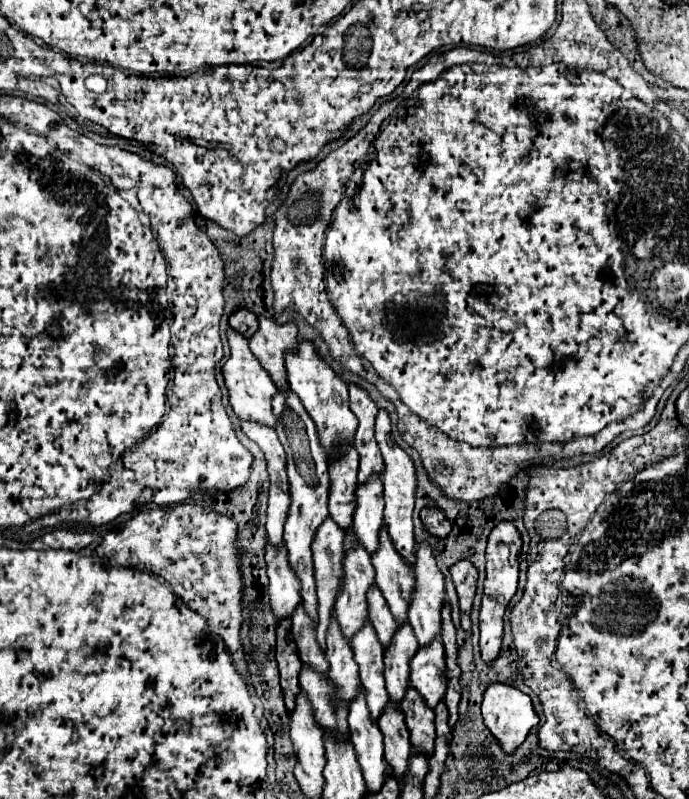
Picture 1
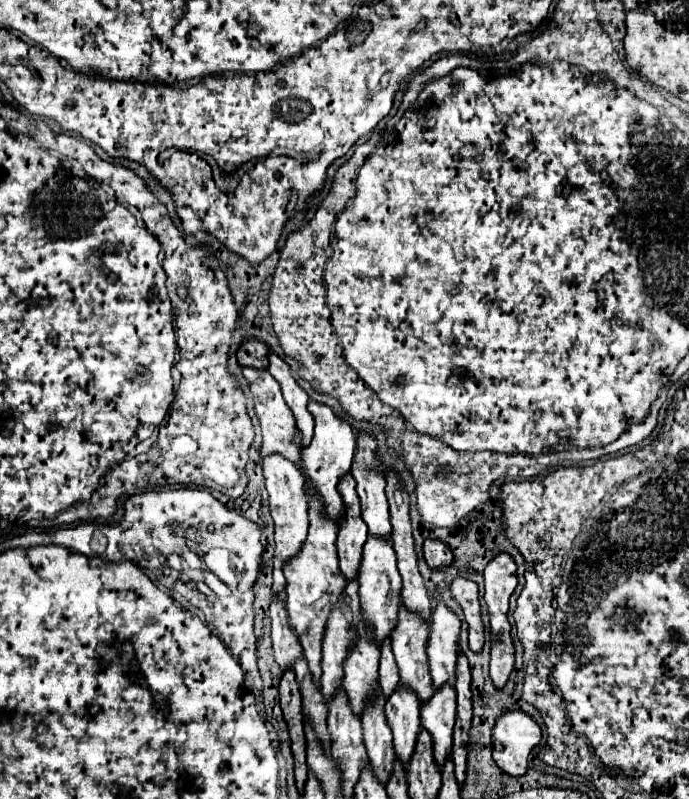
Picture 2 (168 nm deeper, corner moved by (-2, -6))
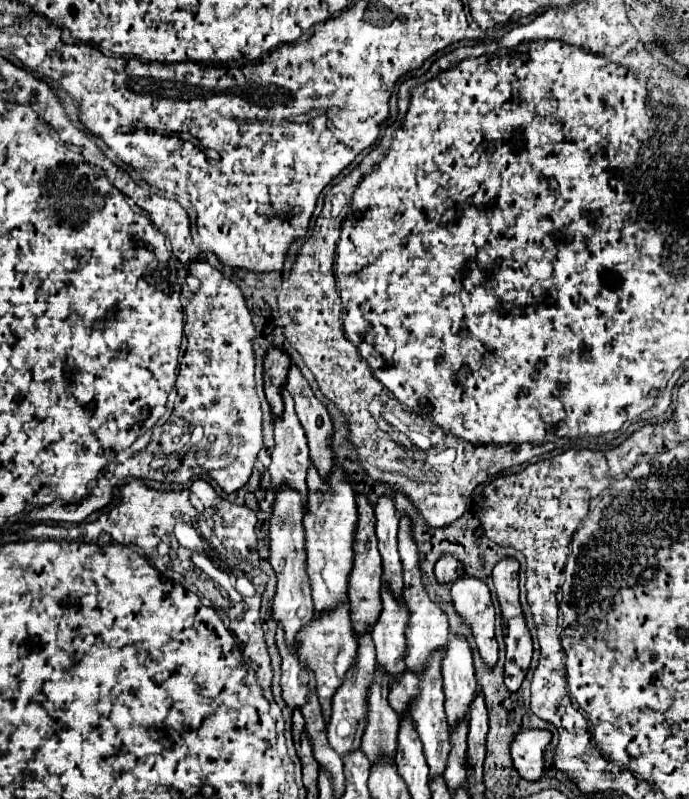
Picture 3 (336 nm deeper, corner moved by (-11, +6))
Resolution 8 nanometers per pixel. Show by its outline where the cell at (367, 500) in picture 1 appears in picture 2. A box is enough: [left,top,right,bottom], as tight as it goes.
[358,535,402,641]

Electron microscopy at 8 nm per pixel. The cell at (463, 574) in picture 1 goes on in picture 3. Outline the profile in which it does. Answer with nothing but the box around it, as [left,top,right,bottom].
[451,575,497,667]

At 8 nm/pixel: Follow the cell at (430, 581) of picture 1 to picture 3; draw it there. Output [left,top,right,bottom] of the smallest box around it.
[443,637,477,727]

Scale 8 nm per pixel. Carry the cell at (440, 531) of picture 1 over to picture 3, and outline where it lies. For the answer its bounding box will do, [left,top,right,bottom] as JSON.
[435,555,463,585]

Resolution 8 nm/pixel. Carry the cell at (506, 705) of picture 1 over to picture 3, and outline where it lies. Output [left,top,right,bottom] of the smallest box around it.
[511,729,551,781]

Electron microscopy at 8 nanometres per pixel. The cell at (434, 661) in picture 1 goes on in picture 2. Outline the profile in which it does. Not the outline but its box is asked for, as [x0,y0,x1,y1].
[420,685,456,765]

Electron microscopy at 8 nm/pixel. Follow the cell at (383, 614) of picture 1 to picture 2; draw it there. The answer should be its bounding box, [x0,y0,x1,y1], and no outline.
[378,637,398,697]

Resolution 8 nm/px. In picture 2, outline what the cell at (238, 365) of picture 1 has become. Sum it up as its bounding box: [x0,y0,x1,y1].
[242,367,300,461]

